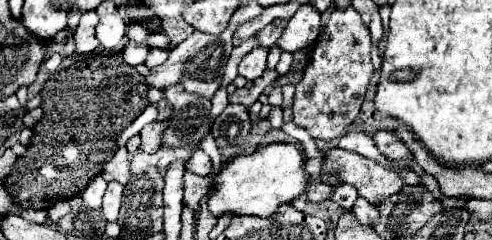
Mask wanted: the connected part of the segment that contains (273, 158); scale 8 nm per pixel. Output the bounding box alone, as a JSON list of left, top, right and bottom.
[207,142,311,218]

